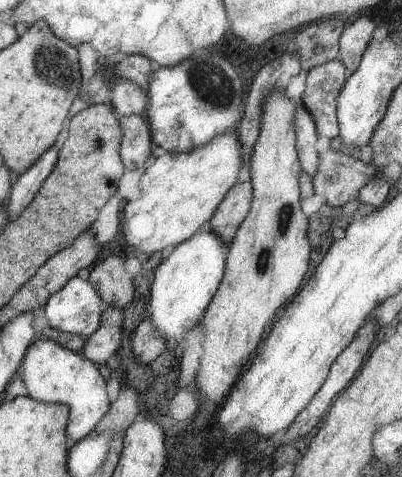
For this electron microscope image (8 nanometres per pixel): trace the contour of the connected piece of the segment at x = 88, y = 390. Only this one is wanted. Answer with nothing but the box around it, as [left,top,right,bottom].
[23,337,108,445]

